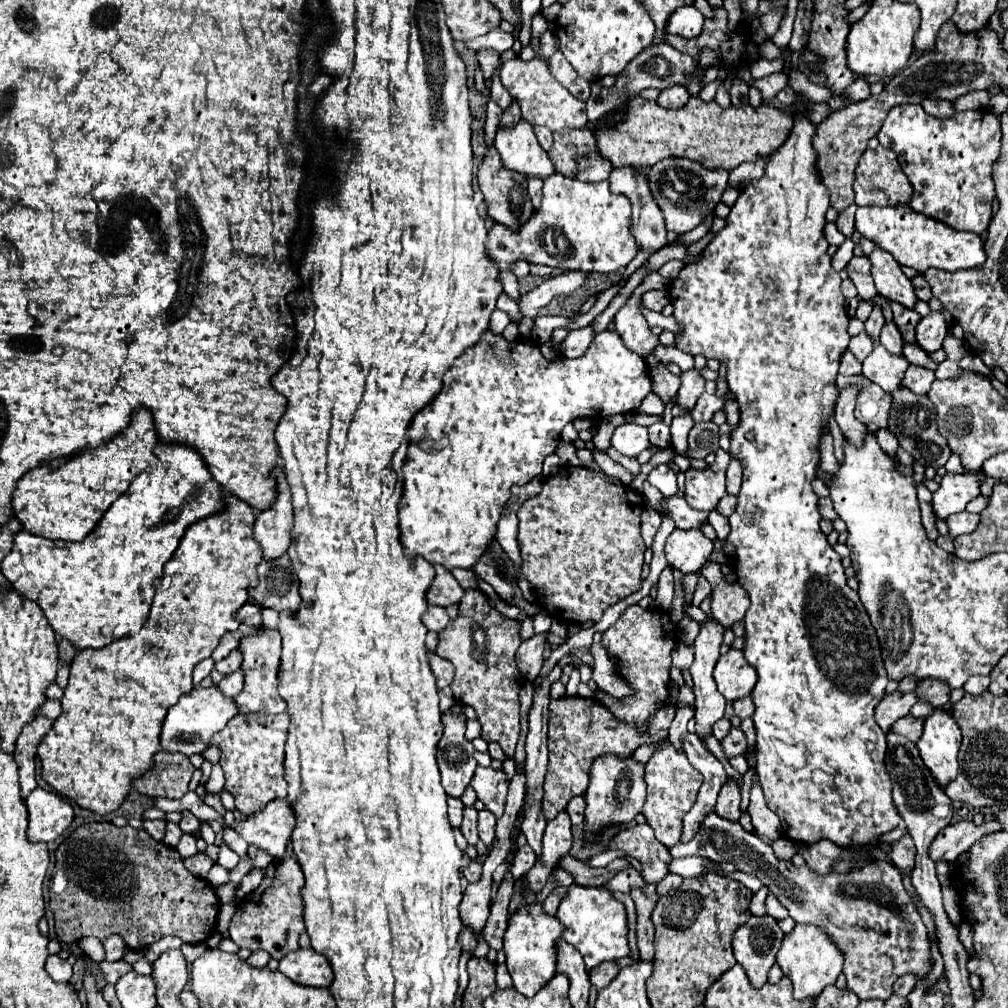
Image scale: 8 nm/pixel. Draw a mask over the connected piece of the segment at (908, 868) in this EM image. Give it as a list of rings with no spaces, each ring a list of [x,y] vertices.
[[[908,832],[900,840],[892,842],[892,862],[902,874],[912,872],[914,856],[916,856],[916,848],[914,848],[914,842],[910,840]]]

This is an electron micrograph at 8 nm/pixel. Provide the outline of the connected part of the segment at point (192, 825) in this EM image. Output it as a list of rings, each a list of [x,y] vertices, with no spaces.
[[[184,810],[184,812],[180,812],[180,814],[182,814],[182,820],[180,820],[182,832],[188,832],[188,834],[196,832],[198,826],[200,826],[200,820],[198,820],[190,810]]]

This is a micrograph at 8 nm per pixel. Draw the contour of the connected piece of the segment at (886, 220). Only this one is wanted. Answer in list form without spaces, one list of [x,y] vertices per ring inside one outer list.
[[[908,204],[894,208],[878,208],[866,206],[856,210],[856,230],[878,244],[882,250],[890,252],[898,264],[910,266],[924,274],[928,268],[940,268],[946,272],[958,272],[966,268],[980,268],[986,262],[984,240],[974,232],[958,232],[940,220],[930,216],[922,216],[914,212]]]

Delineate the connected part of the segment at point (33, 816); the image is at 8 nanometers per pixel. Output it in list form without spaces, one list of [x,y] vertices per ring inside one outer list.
[[[36,788],[26,798],[28,840],[52,842],[74,822],[74,808],[58,794]]]

